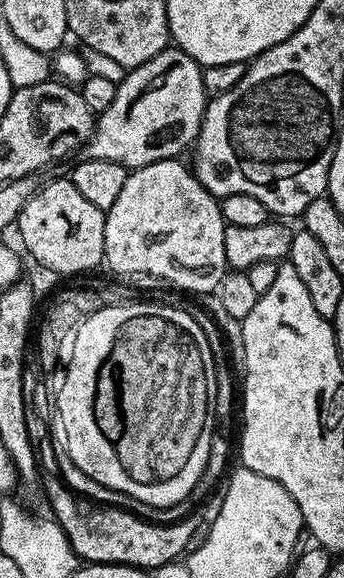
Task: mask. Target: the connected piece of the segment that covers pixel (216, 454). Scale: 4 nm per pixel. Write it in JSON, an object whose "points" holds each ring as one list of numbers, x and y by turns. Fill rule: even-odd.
{"points":[[222,432,215,433,214,439,210,442,210,455,204,464,204,472,200,476,200,480,192,488,192,492,188,492,188,496,183,502,178,502,175,506,153,506,152,504,144,504,144,500,136,500,136,496,128,496,124,492,116,492,112,488,108,488,104,484,100,484,96,480,92,480,92,476,88,476,80,468,76,468,73,462,65,452,59,453,57,473,60,475,63,483,69,486,75,494,83,499,91,498,94,502,99,502,99,507,109,508,112,510,122,510,125,514,136,516,145,522,155,522,161,526,170,526,173,522,180,522,183,518,191,517,195,513,194,506,201,507,206,497,214,490,214,485,218,481,223,481,224,475,227,473,226,465,230,462,230,438],[222,473,223,478,222,478],[86,497,86,498,85,498]]}

